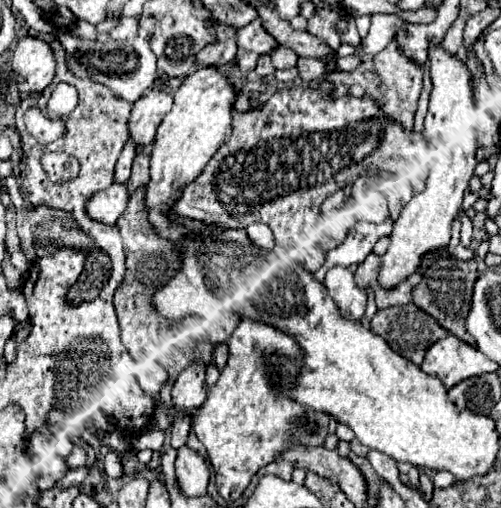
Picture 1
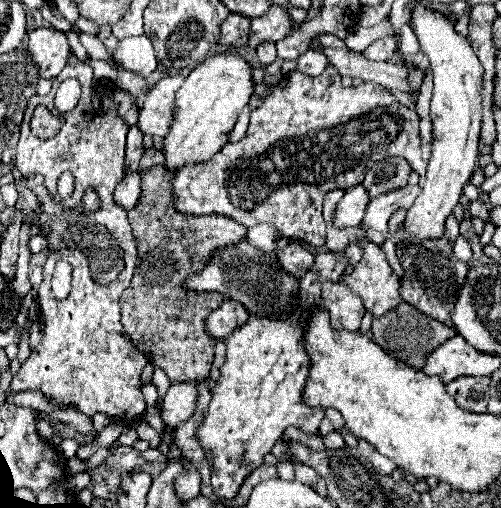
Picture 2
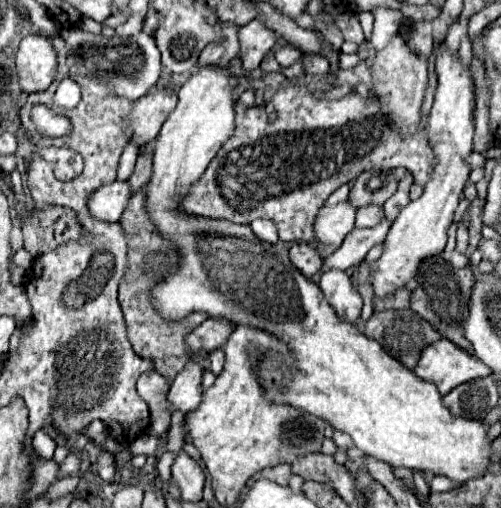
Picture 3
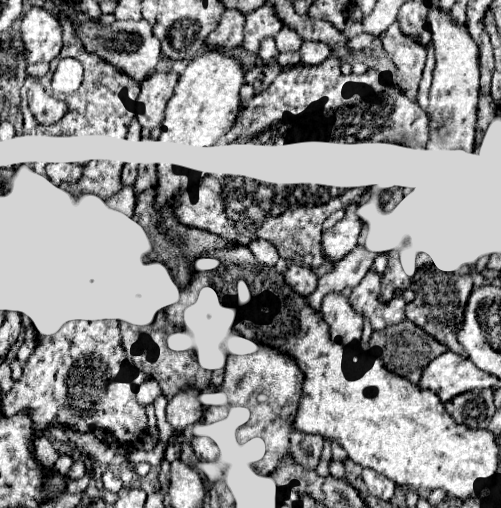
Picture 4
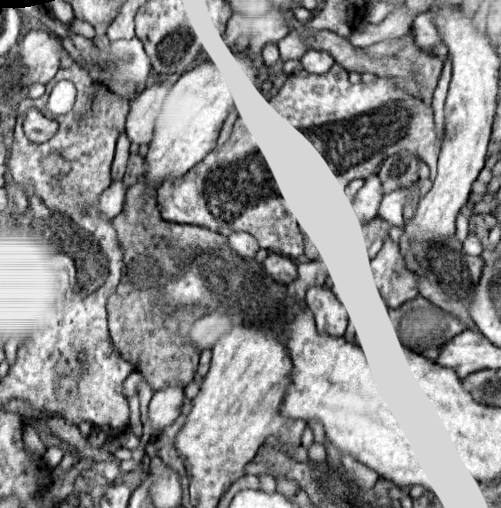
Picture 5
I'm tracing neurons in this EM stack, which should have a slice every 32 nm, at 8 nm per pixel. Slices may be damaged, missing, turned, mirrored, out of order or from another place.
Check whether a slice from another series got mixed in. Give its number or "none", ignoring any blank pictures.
none

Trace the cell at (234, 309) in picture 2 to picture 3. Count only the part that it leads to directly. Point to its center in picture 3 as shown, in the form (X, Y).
(214, 334)

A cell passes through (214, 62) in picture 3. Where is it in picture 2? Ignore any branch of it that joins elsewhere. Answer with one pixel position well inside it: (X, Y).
(236, 31)

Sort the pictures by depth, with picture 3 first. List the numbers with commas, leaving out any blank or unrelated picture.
3, 1, 4, 5, 2

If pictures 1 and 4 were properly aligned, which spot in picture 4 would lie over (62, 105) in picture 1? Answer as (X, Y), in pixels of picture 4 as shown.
(66, 83)

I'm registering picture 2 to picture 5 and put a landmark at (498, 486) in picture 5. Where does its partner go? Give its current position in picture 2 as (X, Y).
(481, 494)

